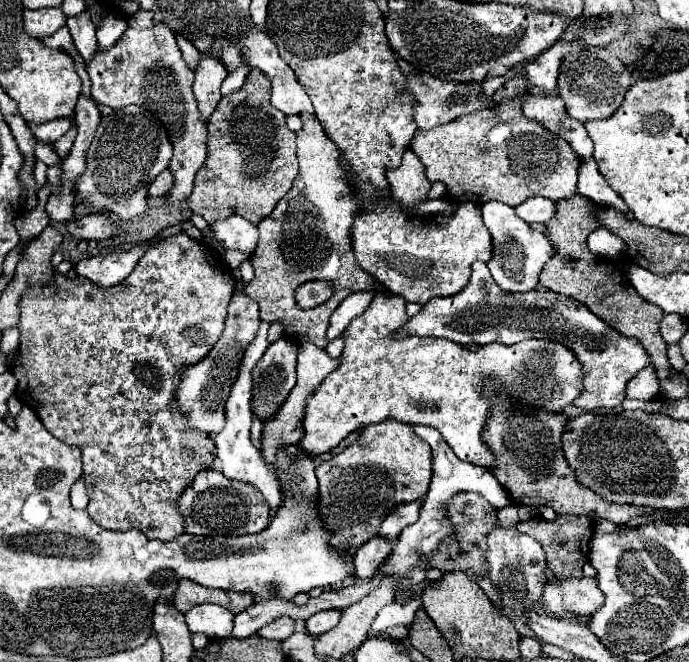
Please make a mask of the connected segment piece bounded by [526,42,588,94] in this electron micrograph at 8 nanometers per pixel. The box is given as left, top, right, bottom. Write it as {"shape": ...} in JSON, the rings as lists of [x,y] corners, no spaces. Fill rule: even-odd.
{"shape":[[[556,42],[552,48],[544,50],[538,58],[534,58],[526,66],[526,78],[530,84],[534,84],[538,90],[550,94],[556,88],[558,74],[560,74],[560,64],[566,58],[566,54],[586,50],[588,46],[584,42]]]}

